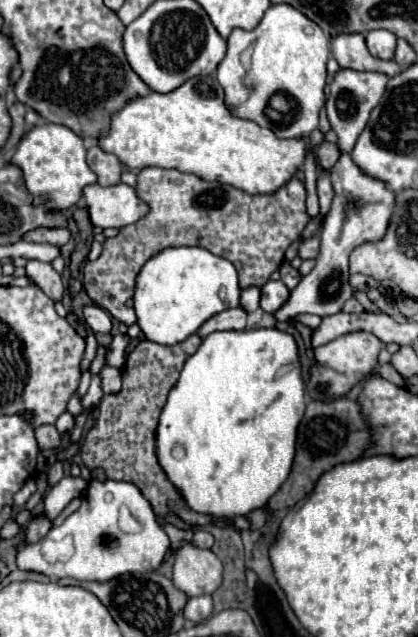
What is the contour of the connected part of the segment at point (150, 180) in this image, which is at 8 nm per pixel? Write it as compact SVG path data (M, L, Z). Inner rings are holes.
M146 167L138 173L138 183L136 183L136 195L148 203L150 211L138 219L132 225L126 225L118 231L116 237L110 237L102 245L102 255L96 261L88 261L84 267L84 289L88 297L108 311L114 319L118 319L124 325L132 325L136 321L134 309L126 307L126 301L134 293L134 279L142 265L158 251L166 247L182 247L182 245L198 245L214 255L220 255L228 261L238 271L238 281L240 287L262 287L270 275L280 267L286 249L290 247L292 241L296 241L302 235L302 229L308 223L306 215L306 189L304 185L294 177L290 183L286 183L280 191L274 195L248 195L236 187L230 187L224 183L210 183L204 181L196 175L182 173L178 169L162 169L162 167Z

